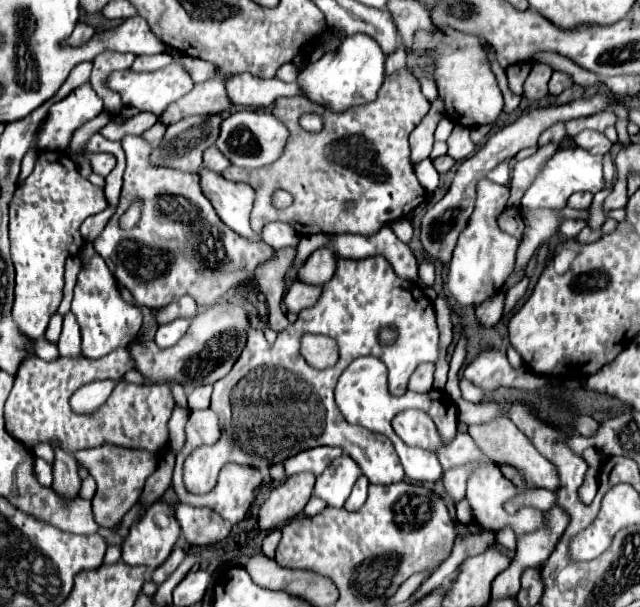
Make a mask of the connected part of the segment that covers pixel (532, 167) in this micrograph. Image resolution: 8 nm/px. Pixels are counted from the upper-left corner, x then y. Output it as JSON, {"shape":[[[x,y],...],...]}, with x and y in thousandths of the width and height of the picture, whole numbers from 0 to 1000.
{"shape":[[[853,237],[853,241],[844,241],[834,257],[806,267],[806,273],[800,280],[800,297],[797,297],[797,329],[794,329],[797,343],[813,343],[813,329],[816,329],[819,316],[828,310],[838,287],[850,277],[856,260],[869,247],[872,247],[869,237]]]}

